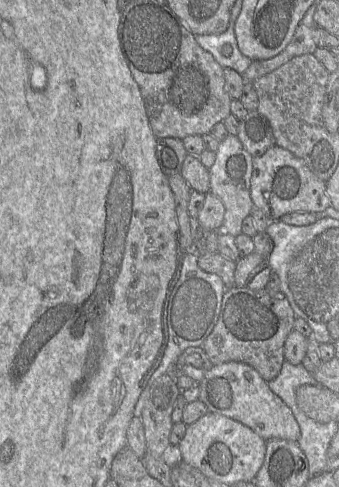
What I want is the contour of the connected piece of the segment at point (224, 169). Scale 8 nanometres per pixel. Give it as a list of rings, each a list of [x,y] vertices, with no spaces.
[[[228,135],[219,143],[215,152],[215,161],[208,169],[210,179],[209,192],[218,197],[225,208],[219,233],[227,233],[234,237],[241,234],[243,219],[250,215],[254,208],[250,196],[252,161],[253,157],[244,149],[237,135]]]

